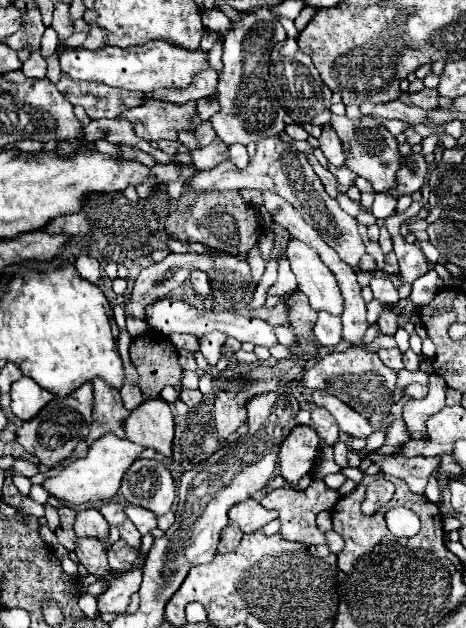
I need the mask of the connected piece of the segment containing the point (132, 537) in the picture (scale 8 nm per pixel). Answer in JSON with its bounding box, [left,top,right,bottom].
[118,520,142,548]

